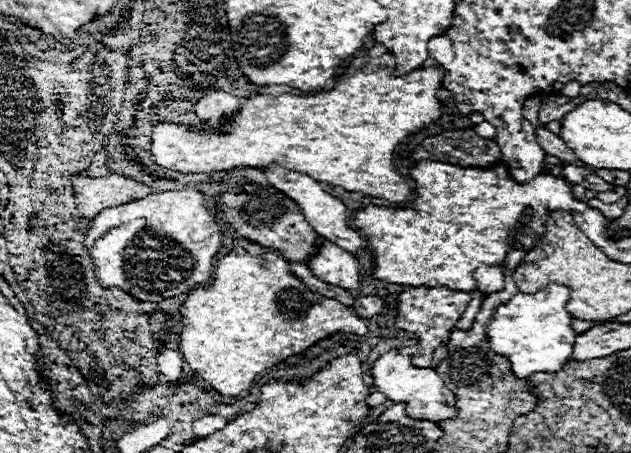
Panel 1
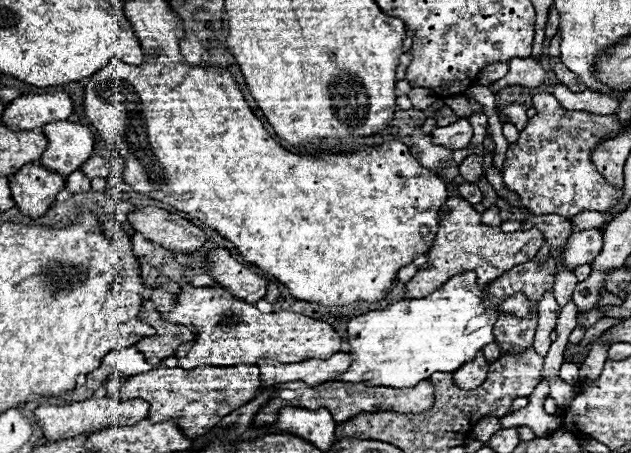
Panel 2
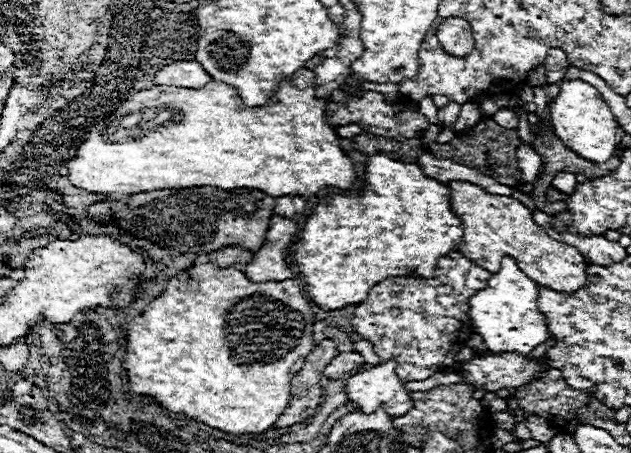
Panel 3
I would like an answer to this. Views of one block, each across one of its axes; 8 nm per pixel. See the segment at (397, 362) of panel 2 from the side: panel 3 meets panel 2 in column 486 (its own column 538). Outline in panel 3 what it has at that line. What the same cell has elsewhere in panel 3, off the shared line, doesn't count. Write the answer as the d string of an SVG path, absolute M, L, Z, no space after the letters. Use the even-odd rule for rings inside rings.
M506 256L500 270L490 276L488 286L470 298L470 324L494 354L518 352L526 356L548 338L546 318L538 310L538 284L534 284L510 256Z

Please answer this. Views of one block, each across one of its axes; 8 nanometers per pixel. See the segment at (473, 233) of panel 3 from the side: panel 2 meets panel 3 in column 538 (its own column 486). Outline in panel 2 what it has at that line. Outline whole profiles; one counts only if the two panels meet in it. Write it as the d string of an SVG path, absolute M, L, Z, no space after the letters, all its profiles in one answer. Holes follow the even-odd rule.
M458 194L450 196L444 202L444 208L446 208L446 216L440 220L434 244L428 252L428 262L424 266L420 266L418 272L414 274L414 278L406 284L406 294L404 294L406 298L428 296L436 288L440 288L448 278L452 278L460 272L468 272L468 270L476 272L476 276L478 276L476 284L482 284L482 286L490 284L492 280L496 280L498 276L502 276L516 264L524 264L528 260L532 260L536 256L540 244L544 242L544 236L536 228L526 230L526 232L504 234L500 230L484 226L480 222L480 214L474 212L472 204L468 204Z

